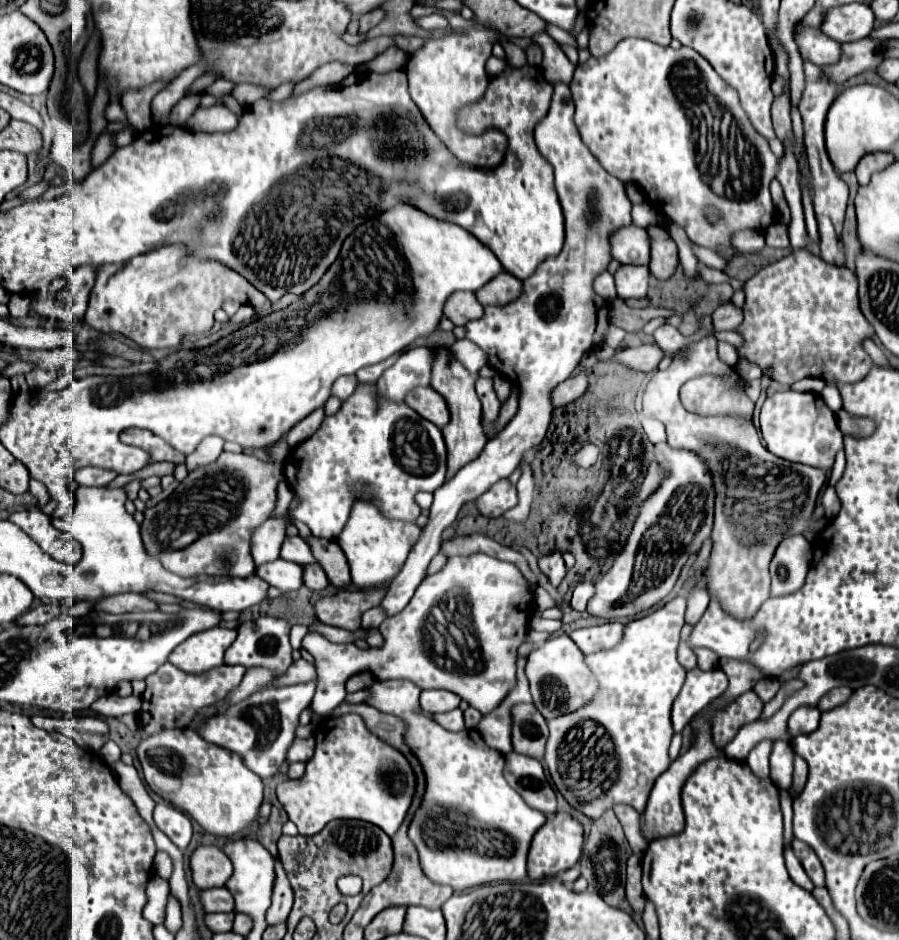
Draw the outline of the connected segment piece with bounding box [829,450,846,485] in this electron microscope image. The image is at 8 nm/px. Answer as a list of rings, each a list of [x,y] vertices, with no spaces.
[[[844,450],[839,451],[835,457],[835,462],[833,465],[833,469],[831,469],[831,485],[835,485],[839,479],[843,476],[844,470],[846,466],[846,457]]]

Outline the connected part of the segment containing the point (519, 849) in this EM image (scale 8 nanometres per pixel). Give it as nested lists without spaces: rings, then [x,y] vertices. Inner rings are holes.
[[[375,681],[367,691],[369,691],[369,699],[365,701],[367,705],[379,709],[381,713],[391,713],[401,721],[407,721],[407,735],[405,735],[407,747],[419,759],[425,773],[425,795],[409,825],[409,839],[419,851],[419,863],[423,875],[439,885],[449,885],[453,891],[465,891],[469,887],[477,887],[491,881],[527,879],[527,851],[535,831],[545,823],[545,815],[539,813],[537,809],[531,809],[519,797],[519,793],[505,781],[503,777],[505,757],[499,751],[487,747],[481,741],[481,735],[473,729],[463,729],[453,733],[437,725],[433,719],[419,715],[417,709],[419,709],[421,691],[411,681]],[[449,811],[467,815],[467,819],[473,819],[475,823],[471,823],[471,827],[467,827],[465,833],[463,823],[459,823],[457,827],[455,823],[449,823],[449,815],[447,815]]]

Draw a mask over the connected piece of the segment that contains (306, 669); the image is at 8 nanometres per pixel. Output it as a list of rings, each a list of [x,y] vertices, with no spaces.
[[[295,661],[287,673],[279,679],[279,685],[295,685],[313,679],[313,665],[307,661]]]

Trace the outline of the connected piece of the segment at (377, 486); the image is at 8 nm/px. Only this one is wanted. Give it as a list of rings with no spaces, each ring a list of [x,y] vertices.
[[[357,383],[355,393],[347,401],[343,401],[337,415],[327,417],[319,431],[299,447],[295,447],[285,461],[285,477],[293,491],[303,497],[301,505],[293,511],[293,519],[303,521],[315,537],[337,539],[349,519],[353,501],[363,499],[359,493],[367,493],[369,499],[379,507],[379,511],[389,519],[415,521],[421,509],[413,497],[419,491],[435,491],[445,483],[445,459],[447,451],[439,427],[423,419],[407,405],[379,397],[375,383]]]

